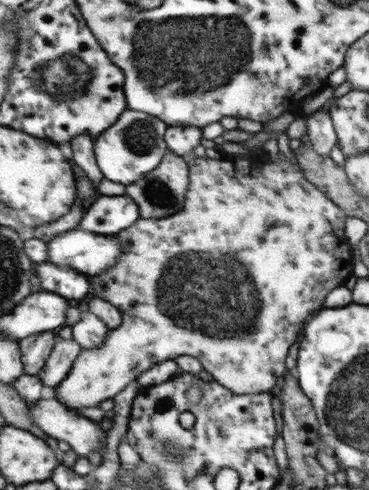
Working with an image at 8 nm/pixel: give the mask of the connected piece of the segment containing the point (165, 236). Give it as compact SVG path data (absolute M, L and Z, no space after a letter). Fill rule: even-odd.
M260 150L247 155L246 160L242 160L242 156L240 156L240 160L238 160L238 162L228 162L228 160L222 160L221 158L213 159L208 157L194 157L192 154L187 154L185 159L186 162L189 162L190 167L190 188L189 192L187 193L185 208L182 209L180 213L173 214L172 217L147 219L141 216L132 226L130 226L130 228L126 228L124 232L120 232L120 234L117 235L118 241L122 243L122 249L126 251L126 254L122 256L121 264L114 266L112 270L108 270L106 274L100 274L100 276L91 277L91 284L94 287L93 290L96 296L104 300L108 300L108 302L110 302L113 306L116 306L120 310L120 313L122 313L123 321L117 329L109 329L109 333L107 334L105 343L103 345L91 349L82 349L80 356L76 359L72 371L70 371L70 375L68 375L68 378L60 383L51 393L55 396L56 399L62 402L62 404L65 404L67 407L78 414L80 409L93 409L94 407L100 406L102 402L106 402L108 398L113 399L127 386L130 386L130 384L132 384L135 379L140 378L143 373L146 373L146 371L150 370L150 368L157 366L160 364L160 362L166 362L170 359L176 361L178 357L184 356L185 354L193 356L194 358L198 358L203 368L208 373L213 375L214 380L222 384L222 386L225 386L228 390L230 390L230 392L233 392L234 394L250 395L254 394L254 392L266 392L267 390L270 390L270 388L276 384L276 378L284 374L284 358L286 358L286 354L288 354L288 346L290 346L290 344L296 340L296 334L298 334L298 330L300 330L300 328L303 328L302 322L308 318L308 312L312 312L312 310L315 312L320 310L323 307L325 298L332 292L332 290L338 285L344 284L344 280L346 280L348 276L351 276L350 272L352 272L352 256L350 256L351 248L348 248L348 242L346 242L346 238L344 238L344 214L342 214L343 210L337 204L332 204L332 200L323 191L319 191L317 187L313 185L313 183L310 183L308 179L306 179L306 176L303 174L301 168L290 163L290 161L288 161L288 159L286 159L282 153L278 153L273 160L269 159L267 154ZM262 172L264 172L264 174L270 174L270 176L266 176L266 178L270 178L270 180L266 180L266 184L262 184ZM246 274L250 274L250 276L252 276L252 280L254 280L254 284L256 284L256 290L258 290L258 296L260 296L260 312L258 312L258 296L256 296L256 290L252 288L252 284L250 284L250 280L248 280L248 276L246 276Z

